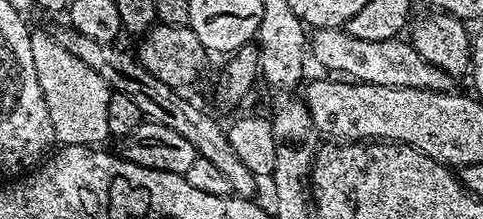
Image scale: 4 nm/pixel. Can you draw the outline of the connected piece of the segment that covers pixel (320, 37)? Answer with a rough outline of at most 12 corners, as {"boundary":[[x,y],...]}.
{"boundary":[[311,34],[311,58],[337,76],[449,92],[454,75],[412,41]]}

